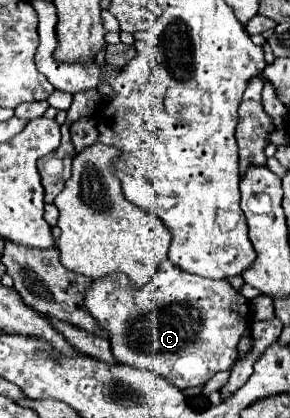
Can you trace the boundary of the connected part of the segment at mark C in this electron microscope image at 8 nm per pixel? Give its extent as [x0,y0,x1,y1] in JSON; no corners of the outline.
[87,261,251,389]

